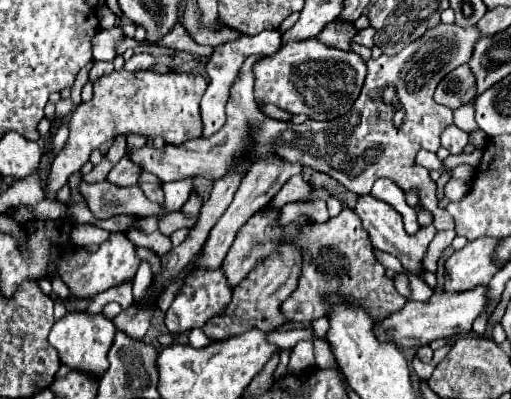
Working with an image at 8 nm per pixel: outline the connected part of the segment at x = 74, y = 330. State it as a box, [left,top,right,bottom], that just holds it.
[49,312,117,380]

